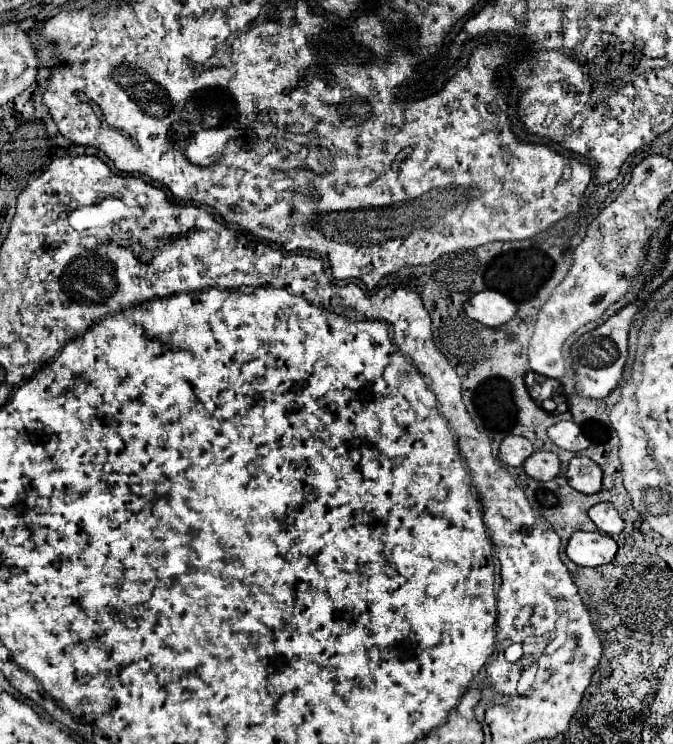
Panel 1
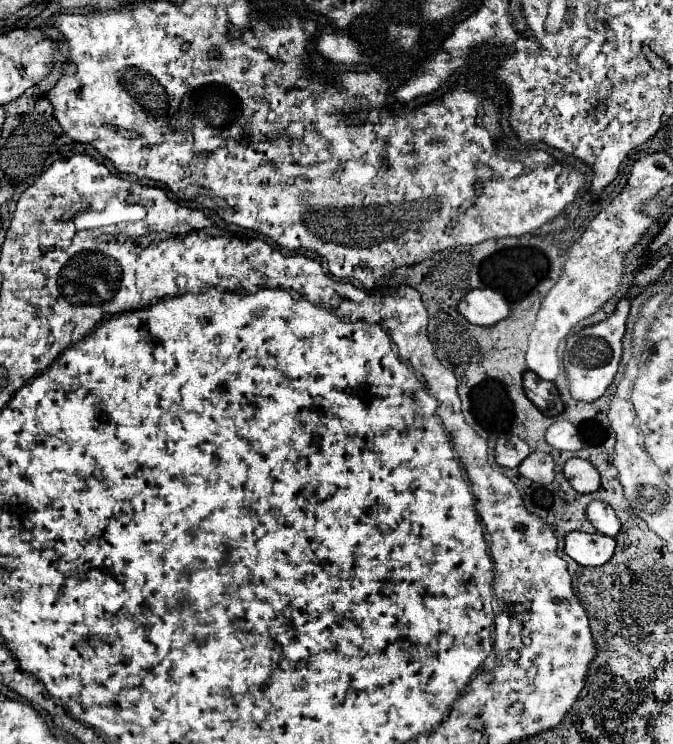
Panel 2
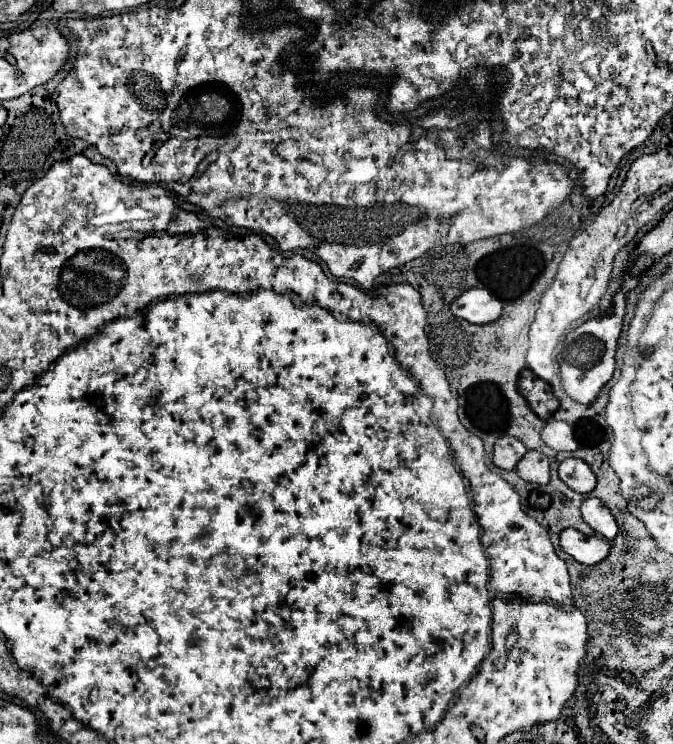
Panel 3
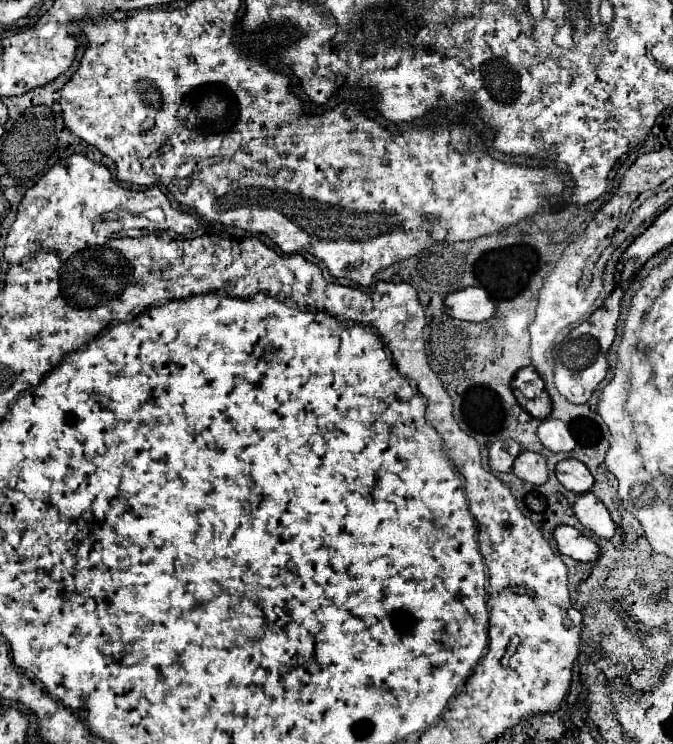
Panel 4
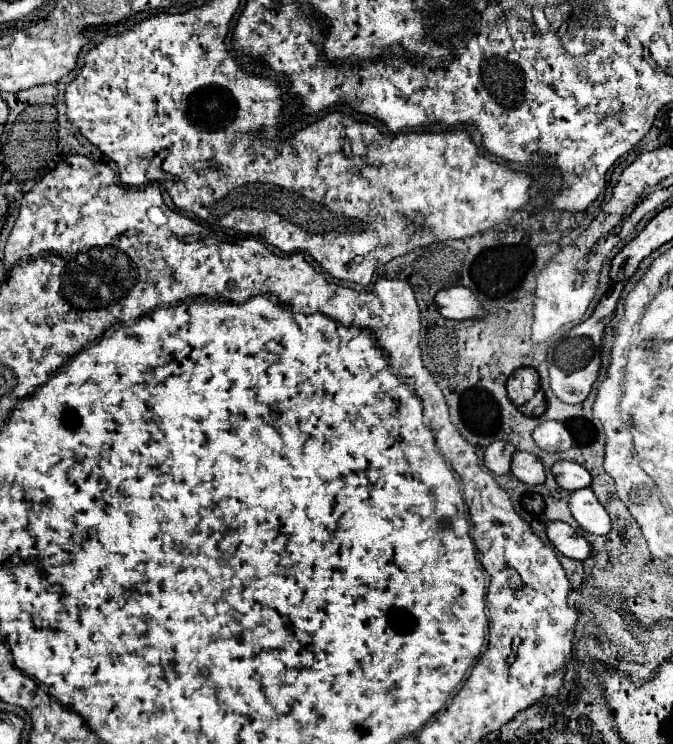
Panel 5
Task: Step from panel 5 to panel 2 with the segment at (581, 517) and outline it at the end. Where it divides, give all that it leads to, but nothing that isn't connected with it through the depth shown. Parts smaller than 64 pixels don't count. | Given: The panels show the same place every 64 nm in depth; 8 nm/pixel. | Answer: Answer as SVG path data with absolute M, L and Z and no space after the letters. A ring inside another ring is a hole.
M592 502L586 508L586 516L588 516L588 520L594 524L594 528L600 534L606 534L606 536L614 538L620 532L620 520L616 518L616 514L614 514L614 510L612 510L610 504Z

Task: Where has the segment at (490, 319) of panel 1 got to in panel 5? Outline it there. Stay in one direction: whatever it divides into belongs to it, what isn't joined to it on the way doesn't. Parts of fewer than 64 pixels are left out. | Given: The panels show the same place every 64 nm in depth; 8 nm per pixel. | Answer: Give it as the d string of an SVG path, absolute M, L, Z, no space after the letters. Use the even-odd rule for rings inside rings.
M464 286L440 290L436 296L436 304L438 304L438 312L444 318L452 318L452 320L474 320L486 316L486 308L480 296L476 296L476 292Z

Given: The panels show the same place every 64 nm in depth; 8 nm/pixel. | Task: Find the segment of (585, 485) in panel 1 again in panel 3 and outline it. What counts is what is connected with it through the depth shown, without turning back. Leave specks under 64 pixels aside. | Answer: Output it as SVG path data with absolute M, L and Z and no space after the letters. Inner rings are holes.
M580 458L564 460L558 468L558 474L572 490L576 490L580 494L590 494L596 488L596 482L598 482L592 468Z

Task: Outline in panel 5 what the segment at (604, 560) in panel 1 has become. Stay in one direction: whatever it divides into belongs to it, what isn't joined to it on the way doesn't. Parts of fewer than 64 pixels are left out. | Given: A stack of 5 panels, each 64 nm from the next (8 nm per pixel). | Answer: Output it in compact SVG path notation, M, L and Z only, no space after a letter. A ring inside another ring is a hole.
M552 522L552 524L548 524L546 534L548 534L548 540L554 544L554 548L558 552L562 552L564 556L568 556L568 558L586 560L588 554L592 552L590 550L590 542L584 536L576 534L574 528L568 526L568 524L564 524L564 522Z

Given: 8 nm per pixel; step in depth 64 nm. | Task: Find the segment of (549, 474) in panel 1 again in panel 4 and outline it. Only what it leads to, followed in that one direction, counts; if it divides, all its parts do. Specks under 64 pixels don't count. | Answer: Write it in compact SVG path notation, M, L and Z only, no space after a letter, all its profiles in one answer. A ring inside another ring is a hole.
M522 452L516 462L512 472L530 484L544 484L548 480L548 470L546 470L546 458L536 452Z

